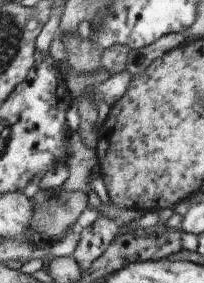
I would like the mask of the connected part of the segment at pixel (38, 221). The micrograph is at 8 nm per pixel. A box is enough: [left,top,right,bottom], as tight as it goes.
[30,186,88,240]

